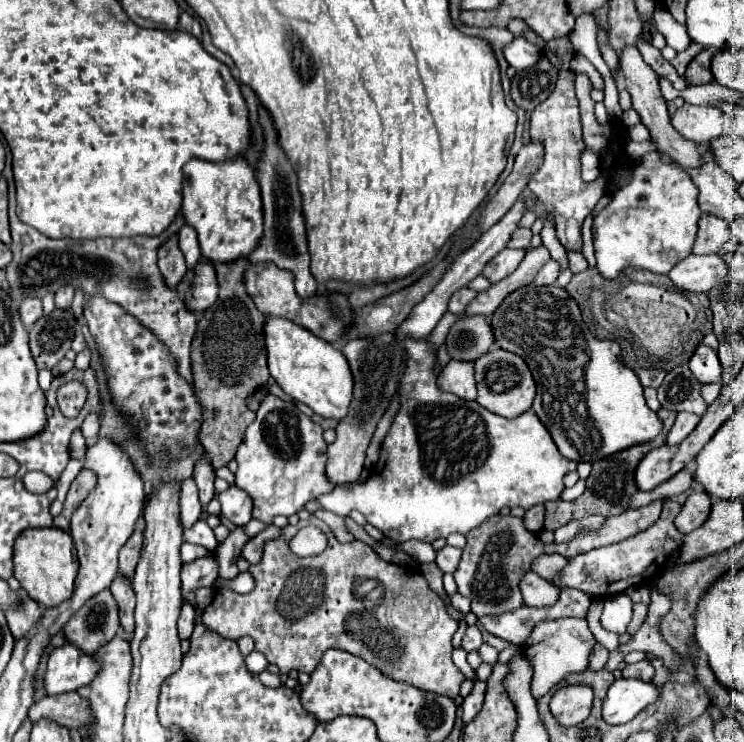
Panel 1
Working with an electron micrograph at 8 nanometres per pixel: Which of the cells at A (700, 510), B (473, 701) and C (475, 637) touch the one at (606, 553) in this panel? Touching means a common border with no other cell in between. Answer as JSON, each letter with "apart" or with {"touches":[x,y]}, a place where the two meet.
{"A":{"touches":[674,522]},"B":"apart","C":"apart"}

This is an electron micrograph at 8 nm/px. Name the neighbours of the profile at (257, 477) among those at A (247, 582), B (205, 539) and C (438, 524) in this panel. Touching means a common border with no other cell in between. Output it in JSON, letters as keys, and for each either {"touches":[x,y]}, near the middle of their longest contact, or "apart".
{"A":"apart","B":"apart","C":{"touches":[326,493]}}

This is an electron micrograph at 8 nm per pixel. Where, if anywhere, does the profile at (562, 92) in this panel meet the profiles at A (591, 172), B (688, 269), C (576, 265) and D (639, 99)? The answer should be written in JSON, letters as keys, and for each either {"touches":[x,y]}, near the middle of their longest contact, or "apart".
{"A":{"touches":[580,170]},"B":"apart","C":{"touches":[572,250]},"D":"apart"}

